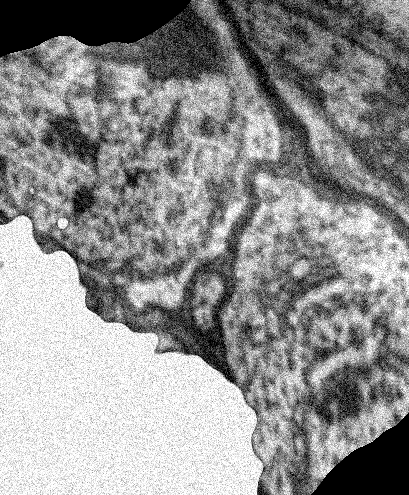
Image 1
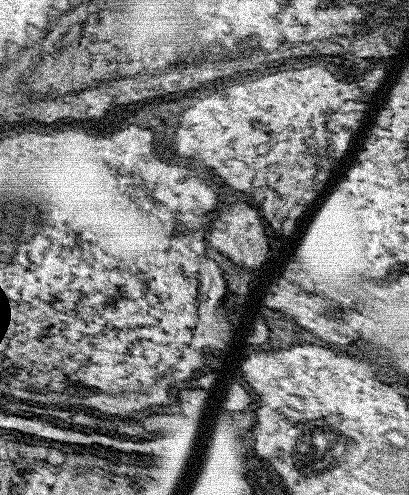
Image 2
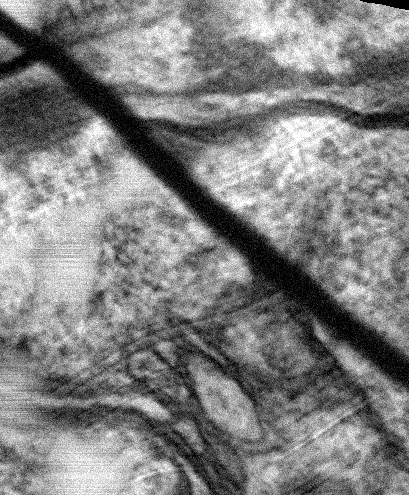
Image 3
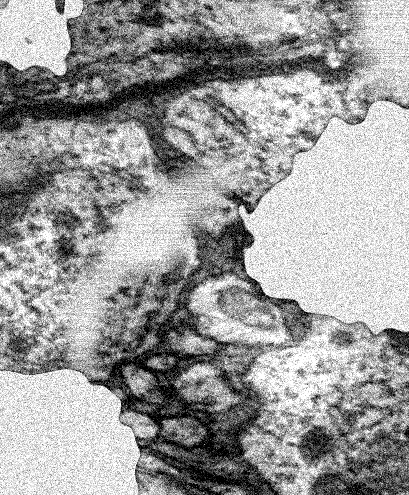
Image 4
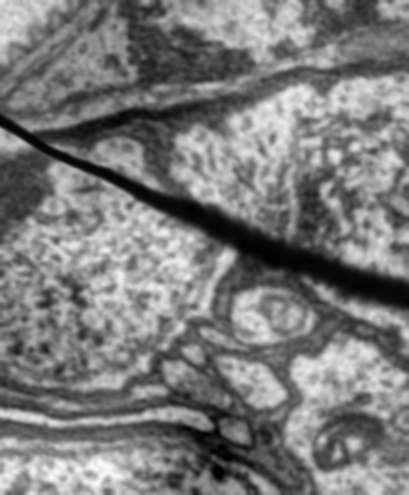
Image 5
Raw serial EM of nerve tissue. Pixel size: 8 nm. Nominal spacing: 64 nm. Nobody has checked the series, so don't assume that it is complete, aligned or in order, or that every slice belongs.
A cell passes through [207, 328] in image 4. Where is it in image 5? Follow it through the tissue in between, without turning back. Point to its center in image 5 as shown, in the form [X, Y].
[249, 325]

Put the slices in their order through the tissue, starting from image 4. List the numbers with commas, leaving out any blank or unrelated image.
4, 2, 5, 3, 1

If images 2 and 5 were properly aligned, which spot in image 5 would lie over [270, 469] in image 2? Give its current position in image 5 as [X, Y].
[287, 463]

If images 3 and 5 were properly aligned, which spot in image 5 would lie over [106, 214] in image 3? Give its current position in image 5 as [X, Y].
[105, 249]

